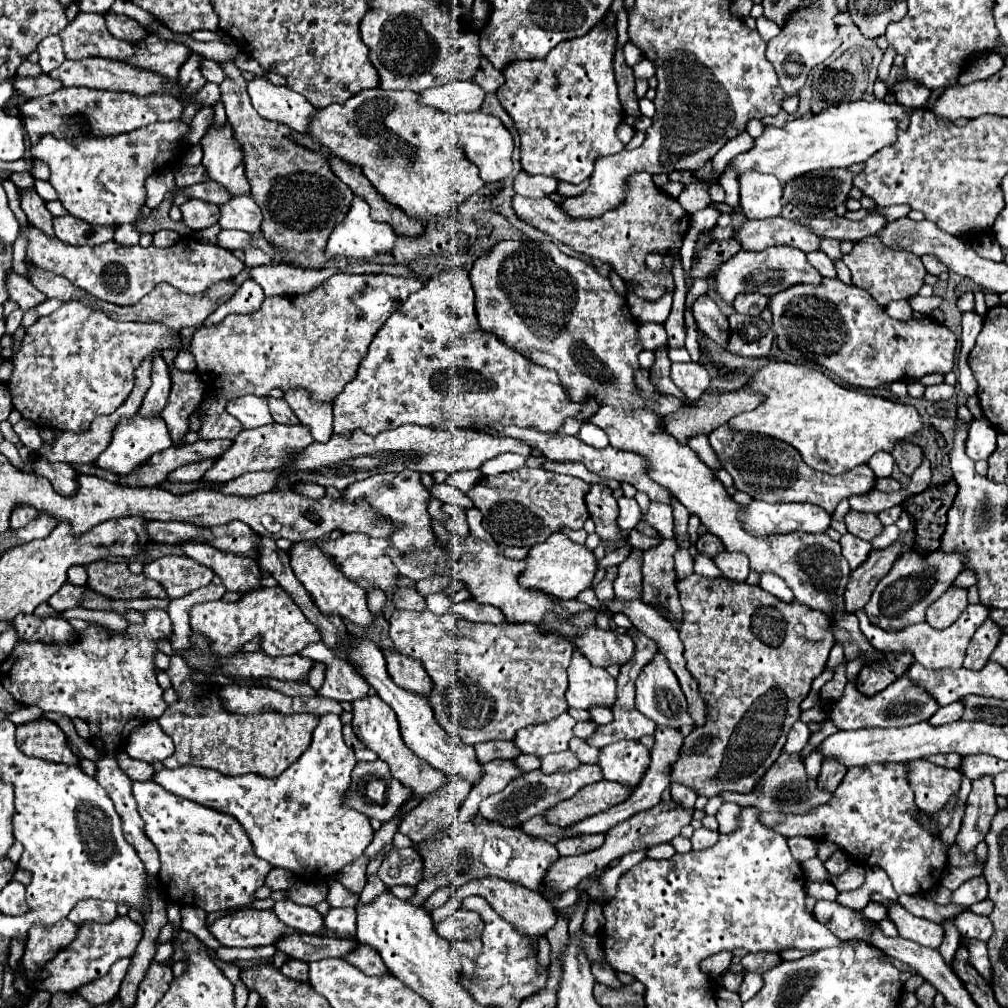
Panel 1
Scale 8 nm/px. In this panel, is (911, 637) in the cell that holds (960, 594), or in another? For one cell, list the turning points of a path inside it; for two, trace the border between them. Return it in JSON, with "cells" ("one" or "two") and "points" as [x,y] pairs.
{"cells":"two","points":[[925,622],[933,627],[933,629],[946,629],[957,621],[968,605]]}

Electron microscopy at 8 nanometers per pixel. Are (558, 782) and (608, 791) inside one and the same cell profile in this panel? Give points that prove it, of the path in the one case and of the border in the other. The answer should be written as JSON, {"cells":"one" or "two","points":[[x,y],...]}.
{"cells":"two","points":[[540,815],[543,811],[557,805],[557,803],[576,795],[577,791],[581,790],[581,787],[604,780]]}

